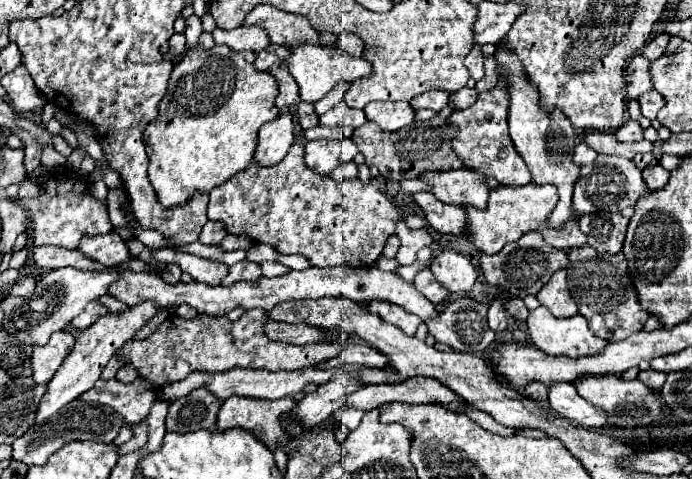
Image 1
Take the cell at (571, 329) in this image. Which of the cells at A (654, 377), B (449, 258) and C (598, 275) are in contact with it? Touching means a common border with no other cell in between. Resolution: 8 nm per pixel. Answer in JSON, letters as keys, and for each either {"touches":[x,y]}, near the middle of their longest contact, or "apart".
{"A":"apart","B":"apart","C":{"touches":[590,329]}}

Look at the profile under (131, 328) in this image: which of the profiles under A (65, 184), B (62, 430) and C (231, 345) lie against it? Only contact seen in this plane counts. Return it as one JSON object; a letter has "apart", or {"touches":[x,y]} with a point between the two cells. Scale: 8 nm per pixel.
{"A":"apart","B":{"touches":[56,411]},"C":{"touches":[124,343]}}

